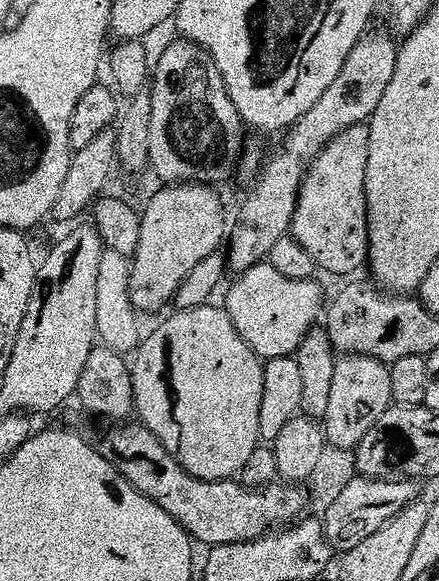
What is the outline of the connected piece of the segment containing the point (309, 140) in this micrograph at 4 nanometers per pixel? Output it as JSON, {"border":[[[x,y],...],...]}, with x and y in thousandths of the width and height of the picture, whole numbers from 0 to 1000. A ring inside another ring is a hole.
{"border":[[[884,55],[850,57],[822,65],[763,143],[745,150],[736,170],[690,198],[638,238],[640,251],[613,270],[613,279],[595,291],[585,305],[585,320],[567,332],[567,341],[549,353],[549,368],[540,382],[528,382],[517,401],[517,456],[533,472],[547,473],[572,460],[597,454],[610,444],[617,425],[636,411],[661,406],[681,349],[686,324],[718,274],[781,225],[811,215],[829,215],[854,198],[863,177],[872,177],[872,162],[900,129],[907,72]]]}

